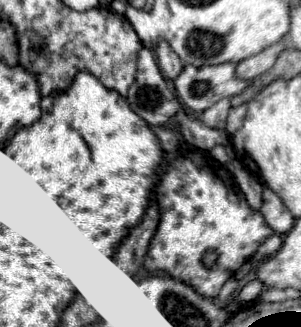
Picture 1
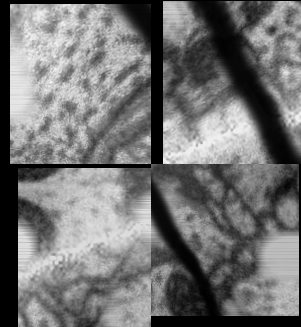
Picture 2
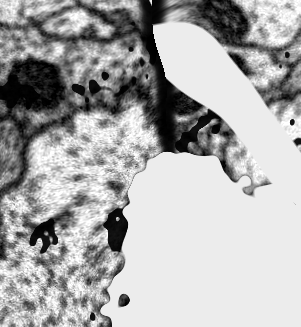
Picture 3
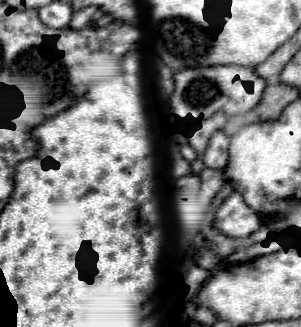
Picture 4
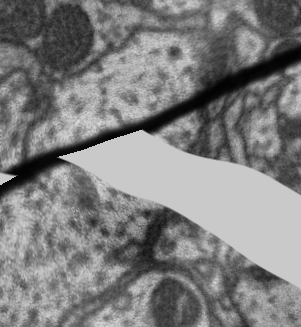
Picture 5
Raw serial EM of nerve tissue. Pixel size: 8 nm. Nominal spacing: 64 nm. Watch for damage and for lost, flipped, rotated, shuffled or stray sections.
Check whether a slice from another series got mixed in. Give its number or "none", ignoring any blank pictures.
none

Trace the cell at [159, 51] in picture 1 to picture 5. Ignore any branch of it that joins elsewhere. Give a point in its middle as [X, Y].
[251, 47]

